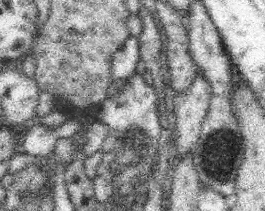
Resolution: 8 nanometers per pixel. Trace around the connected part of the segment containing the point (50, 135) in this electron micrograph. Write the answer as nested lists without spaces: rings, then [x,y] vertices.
[[[67,120],[55,130],[43,128],[43,124],[31,126],[25,134],[21,134],[19,140],[19,152],[25,152],[27,156],[33,158],[49,158],[55,150],[55,142],[71,136],[79,136],[81,126],[77,120]]]

